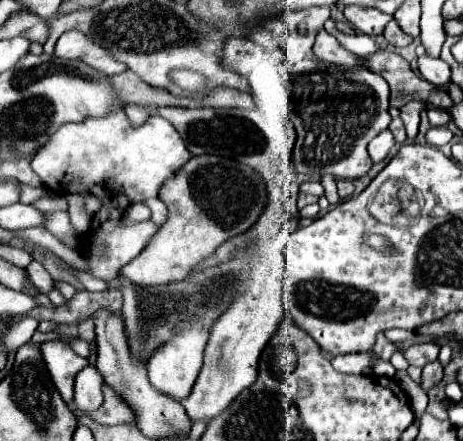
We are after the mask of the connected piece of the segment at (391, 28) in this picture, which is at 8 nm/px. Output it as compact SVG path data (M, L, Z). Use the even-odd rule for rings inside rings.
M391 20L391 22L387 24L383 35L389 43L403 44L403 47L408 46L414 40L414 38L404 33L400 27L397 26L397 20Z

